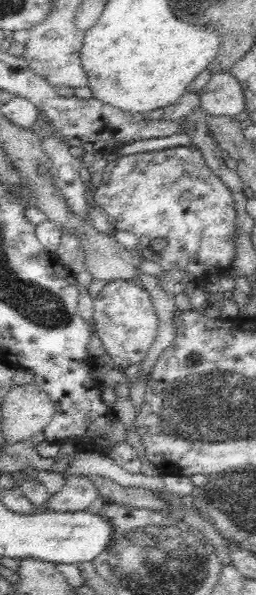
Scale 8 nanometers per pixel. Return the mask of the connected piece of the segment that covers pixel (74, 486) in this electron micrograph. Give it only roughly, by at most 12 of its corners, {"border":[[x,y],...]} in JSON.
{"border":[[66,476],[47,510],[84,511],[99,495],[87,476]]}

